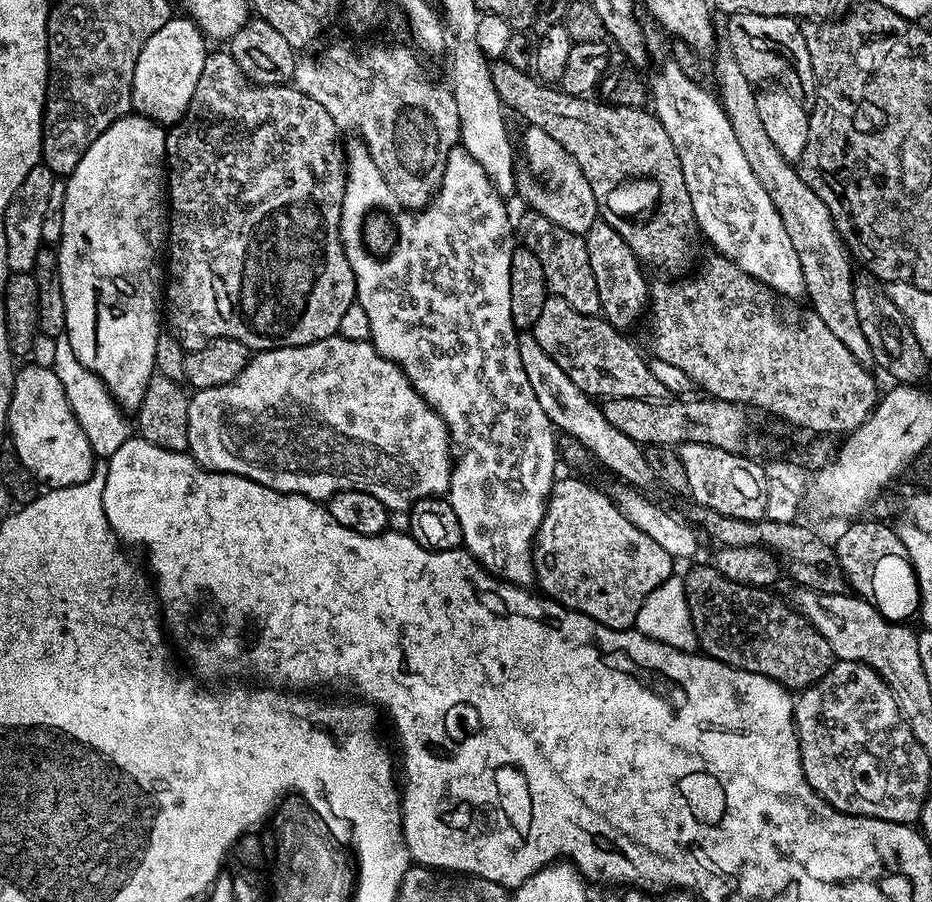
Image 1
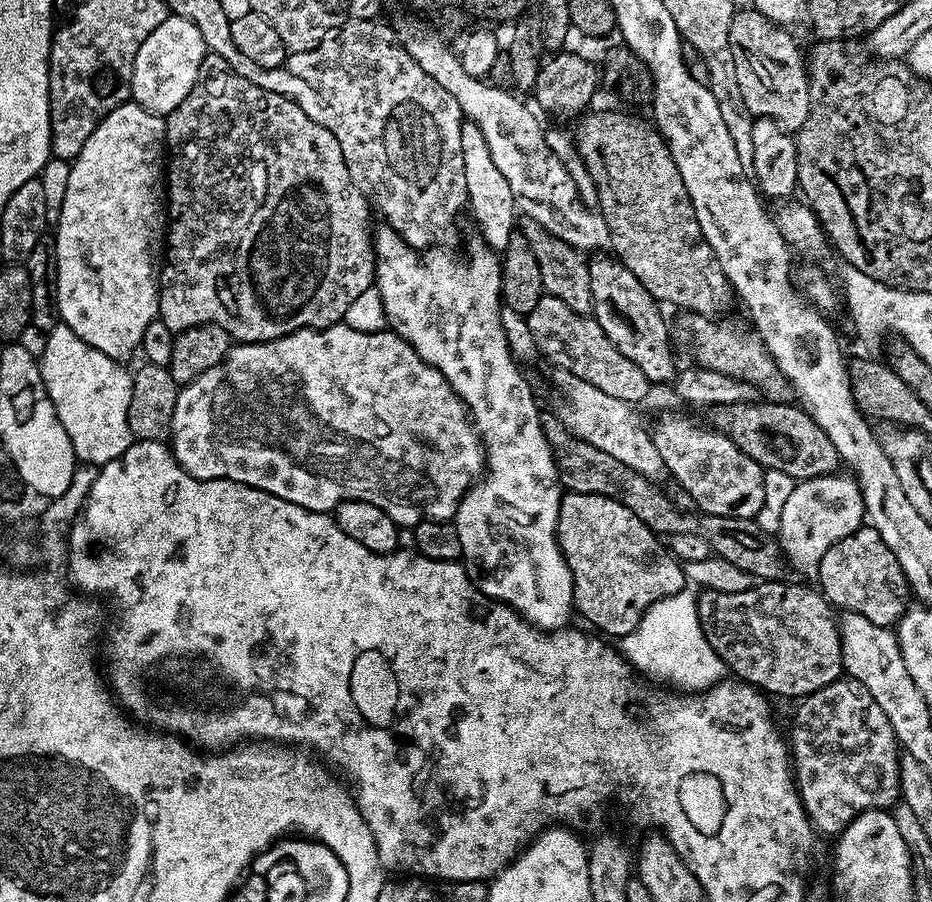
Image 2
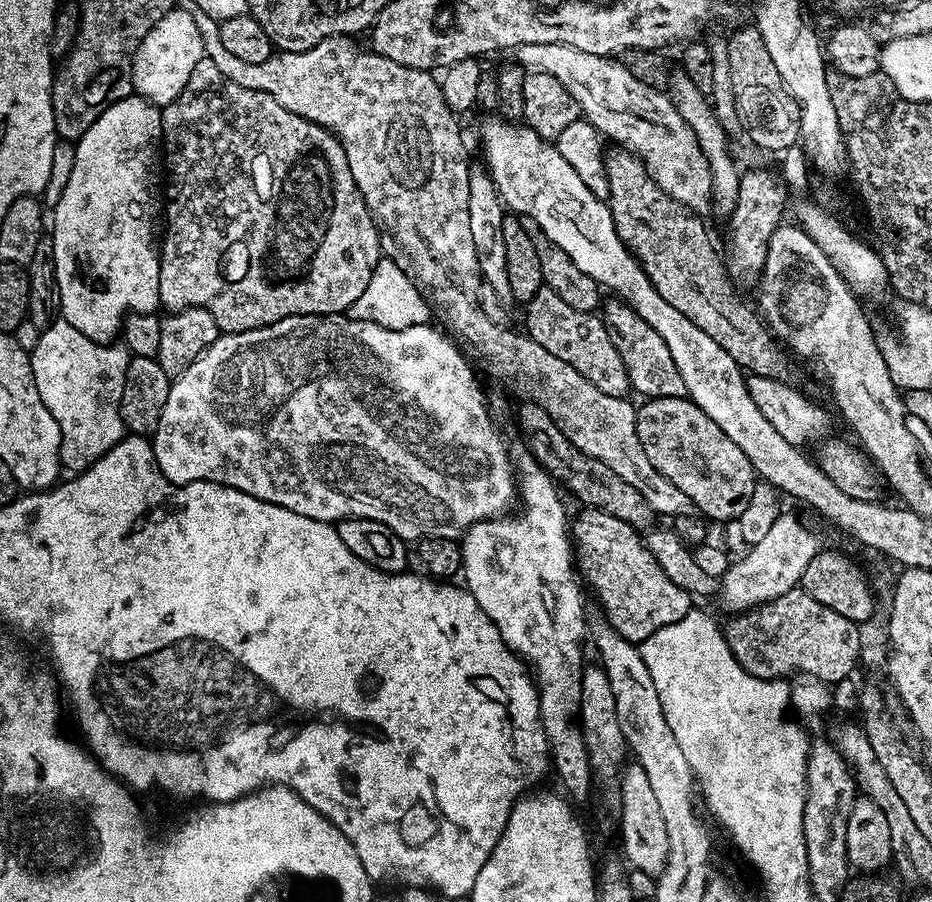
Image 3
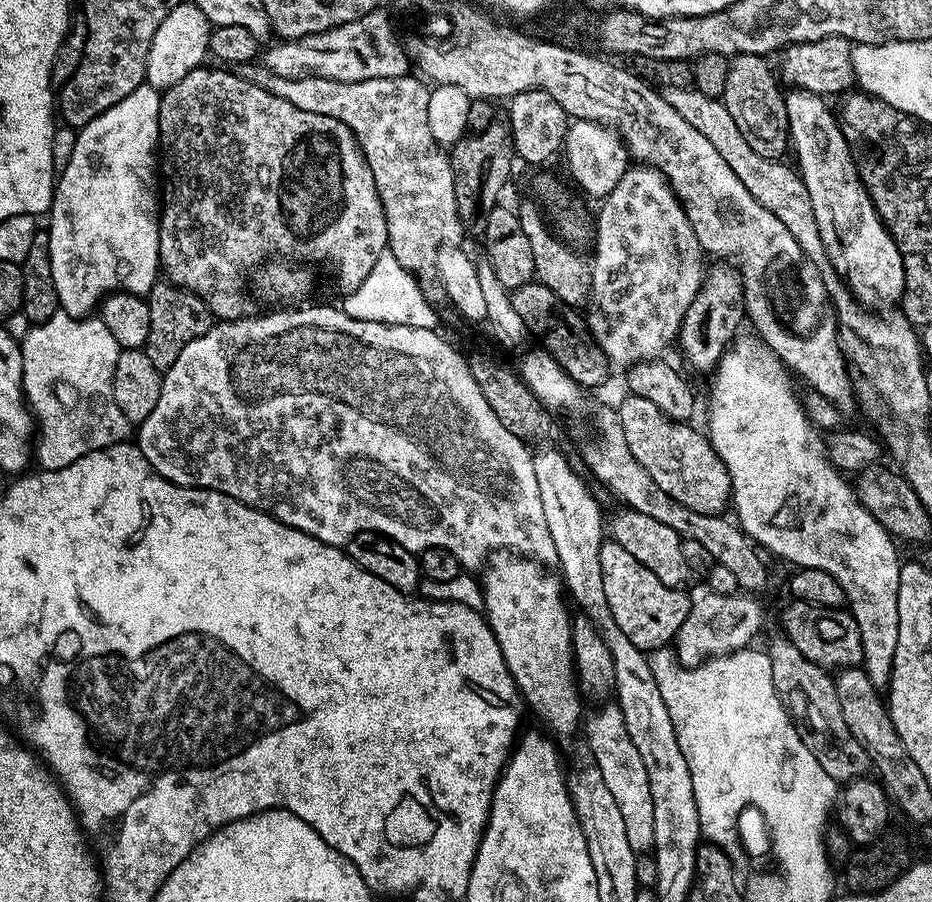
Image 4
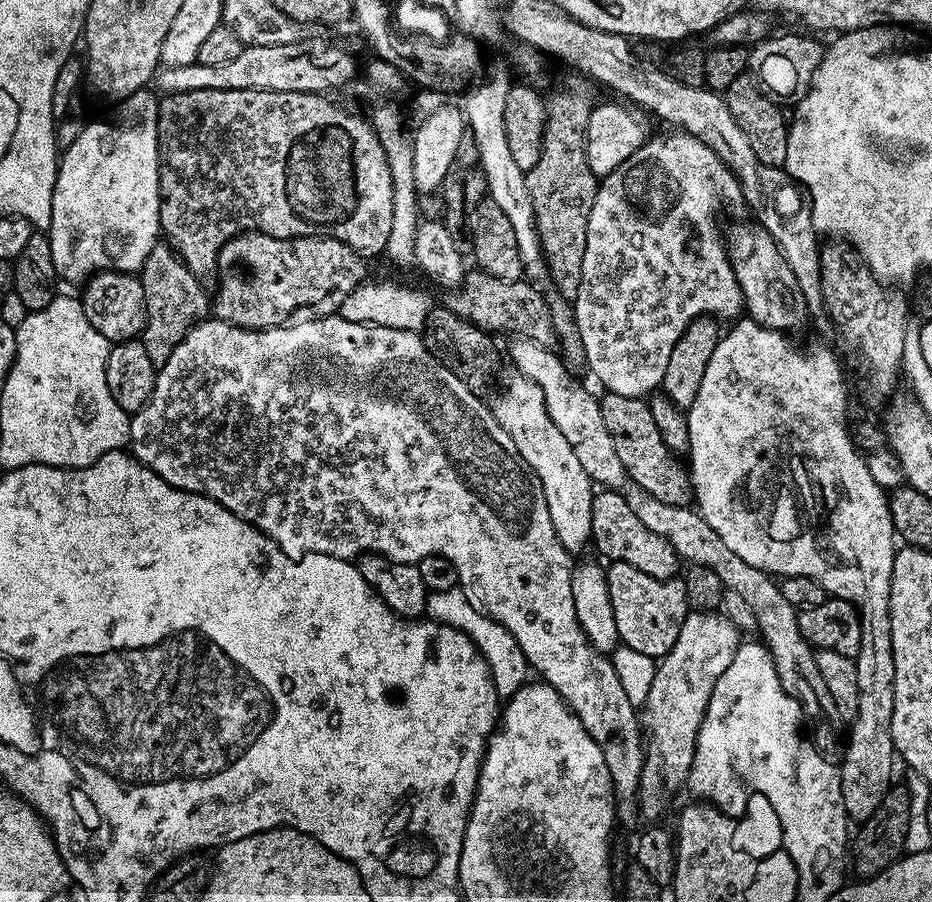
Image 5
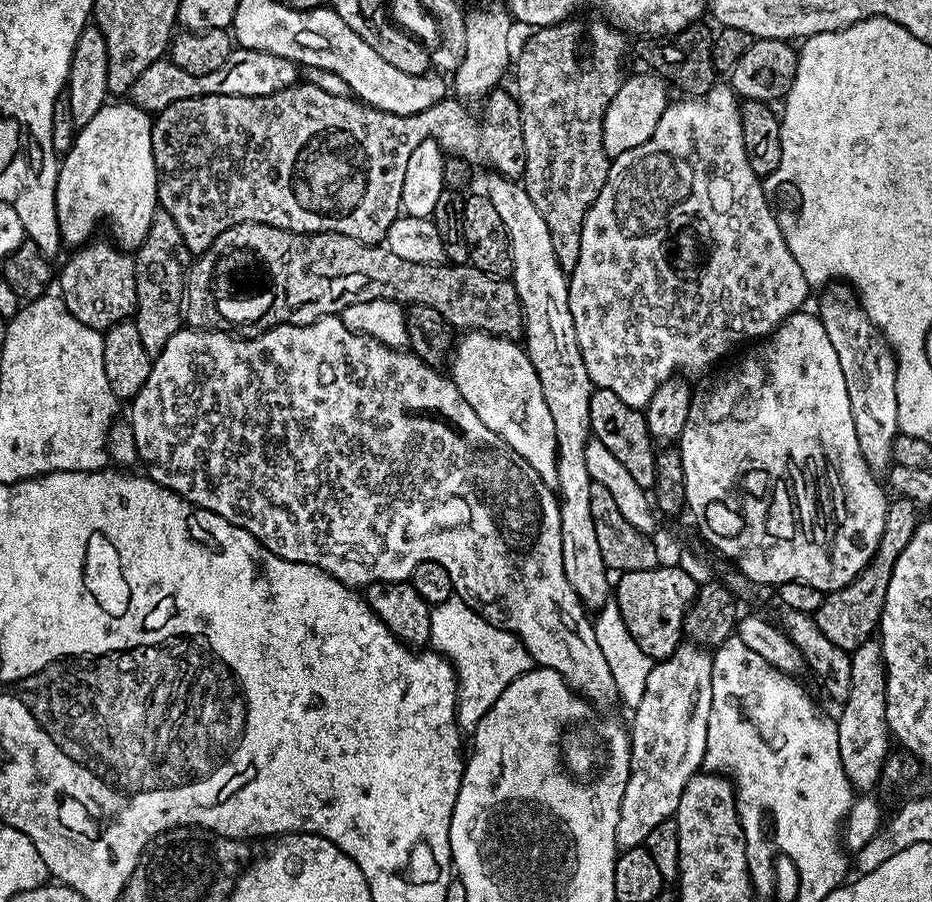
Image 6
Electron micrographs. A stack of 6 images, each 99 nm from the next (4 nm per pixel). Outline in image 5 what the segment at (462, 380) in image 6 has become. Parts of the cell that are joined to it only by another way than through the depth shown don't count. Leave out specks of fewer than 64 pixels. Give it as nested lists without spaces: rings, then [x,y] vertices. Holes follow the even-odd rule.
[[[514,372],[511,375],[503,382],[502,392],[494,402],[491,401],[492,414],[498,424],[510,434],[525,467],[535,474],[538,486],[546,498],[550,520],[563,548],[570,554],[576,554],[591,541],[593,498],[596,493],[594,482],[586,474],[582,462],[575,457],[570,442],[550,418],[542,390],[520,373]]]

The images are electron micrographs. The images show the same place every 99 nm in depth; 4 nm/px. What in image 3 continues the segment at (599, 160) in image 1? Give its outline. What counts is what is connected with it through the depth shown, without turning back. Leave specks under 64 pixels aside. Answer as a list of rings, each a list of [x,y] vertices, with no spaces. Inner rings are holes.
[[[627,150],[612,151],[607,153],[604,162],[608,179],[606,203],[612,211],[618,238],[640,263],[654,290],[662,294],[674,310],[686,314],[698,330],[706,330],[745,373],[791,381],[789,353],[772,335],[759,311],[736,297],[737,285],[729,279],[725,261],[716,253],[712,236],[700,221],[703,219],[662,191],[637,156]]]

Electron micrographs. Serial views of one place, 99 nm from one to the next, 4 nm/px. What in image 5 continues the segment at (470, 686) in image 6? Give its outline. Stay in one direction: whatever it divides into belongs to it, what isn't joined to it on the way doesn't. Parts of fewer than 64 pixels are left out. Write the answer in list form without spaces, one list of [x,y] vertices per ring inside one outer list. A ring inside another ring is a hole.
[[[458,586],[450,590],[428,593],[427,615],[437,624],[445,624],[464,632],[475,642],[482,658],[488,663],[492,681],[496,687],[496,695],[501,698],[511,698],[516,691],[529,679],[528,660],[522,654],[518,642],[498,622],[489,616],[483,616],[474,606],[470,606],[470,598]]]

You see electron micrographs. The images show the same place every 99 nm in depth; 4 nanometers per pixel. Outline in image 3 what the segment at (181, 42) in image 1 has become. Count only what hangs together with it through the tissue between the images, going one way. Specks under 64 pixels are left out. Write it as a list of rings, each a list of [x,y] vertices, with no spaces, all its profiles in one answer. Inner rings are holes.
[[[173,7],[167,12],[142,38],[142,42],[136,51],[136,57],[132,60],[132,86],[135,95],[142,96],[150,103],[163,106],[174,102],[178,94],[190,82],[190,74],[194,74],[194,66],[198,66],[200,60],[205,59],[202,34],[198,30],[198,22],[194,22],[191,11],[186,7]]]

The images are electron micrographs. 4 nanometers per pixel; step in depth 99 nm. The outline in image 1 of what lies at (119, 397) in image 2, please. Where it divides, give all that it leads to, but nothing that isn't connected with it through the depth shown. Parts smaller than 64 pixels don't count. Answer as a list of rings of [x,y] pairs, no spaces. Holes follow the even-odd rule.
[[[66,338],[57,339],[55,359],[52,368],[58,374],[58,382],[62,382],[62,390],[66,390],[66,398],[74,410],[74,418],[78,418],[78,426],[82,426],[82,434],[90,442],[93,453],[97,457],[107,458],[130,438],[130,420],[126,417],[125,409],[117,404],[101,380],[89,369],[78,362],[70,342]],[[129,428],[129,432],[128,432]]]

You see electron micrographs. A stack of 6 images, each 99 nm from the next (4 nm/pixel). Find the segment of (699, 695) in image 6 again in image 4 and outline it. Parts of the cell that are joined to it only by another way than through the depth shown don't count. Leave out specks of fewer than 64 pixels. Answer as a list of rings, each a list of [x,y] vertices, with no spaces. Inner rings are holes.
[[[709,591],[706,596],[695,597],[686,622],[682,622],[674,641],[674,651],[681,661],[700,662],[713,656],[726,656],[739,648],[747,648],[764,624],[764,608],[752,594],[719,596]]]

